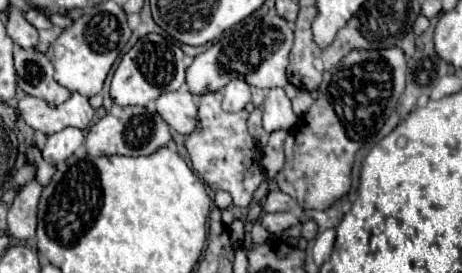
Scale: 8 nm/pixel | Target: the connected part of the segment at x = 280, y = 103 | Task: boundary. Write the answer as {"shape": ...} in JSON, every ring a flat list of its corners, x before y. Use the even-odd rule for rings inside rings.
{"shape":[[282,87,270,89,264,101,264,131,272,133,278,129,292,129,298,121,298,115,292,111,292,103]]}

